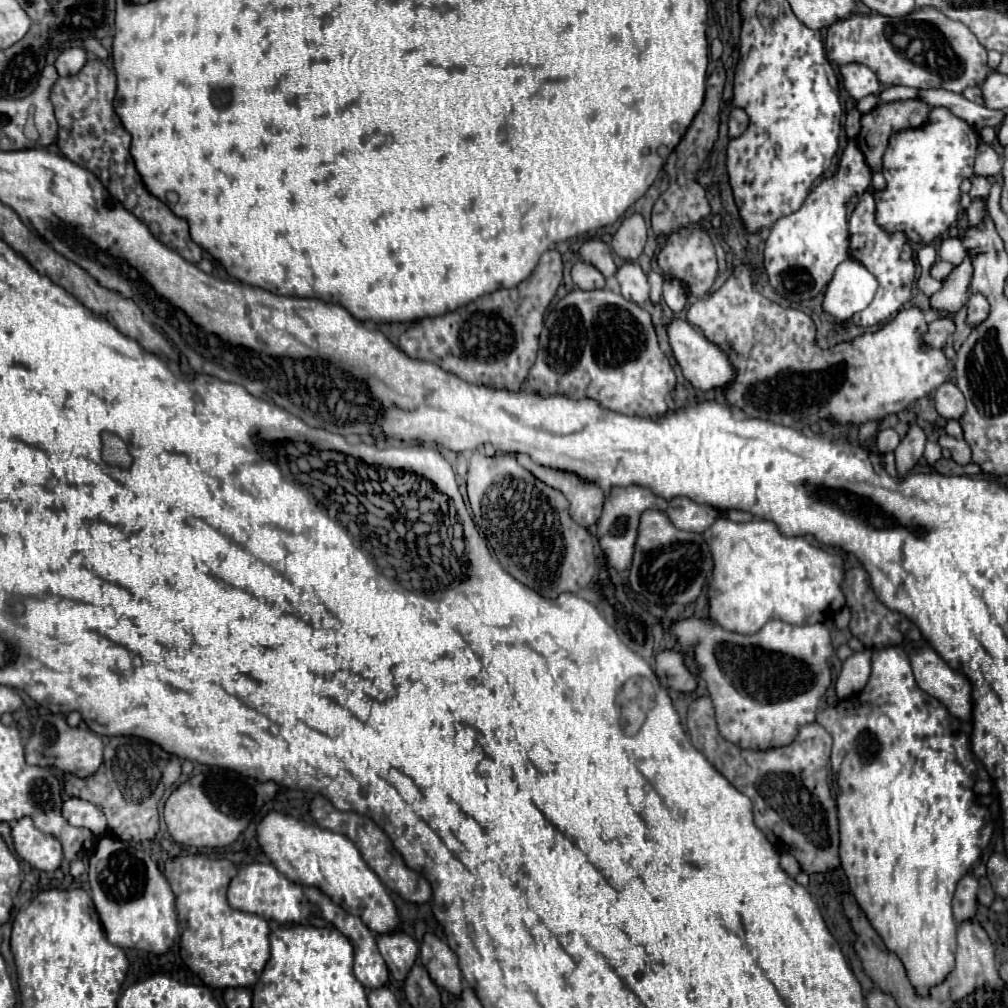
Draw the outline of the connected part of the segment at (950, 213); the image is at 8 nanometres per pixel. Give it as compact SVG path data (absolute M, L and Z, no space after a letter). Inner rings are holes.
M935 107L929 113L929 121L923 129L907 129L891 137L891 143L883 157L883 177L887 181L885 191L875 191L875 217L885 231L901 231L913 243L931 243L945 233L959 215L959 185L973 175L975 151L979 145L977 133L947 107Z

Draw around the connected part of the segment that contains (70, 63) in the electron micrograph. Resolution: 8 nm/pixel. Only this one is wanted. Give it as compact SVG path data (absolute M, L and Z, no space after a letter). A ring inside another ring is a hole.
M71 47L71 49L65 49L57 61L55 61L55 67L57 67L57 73L59 77L69 77L69 75L75 75L79 73L87 63L87 53L83 49L77 49L77 47Z

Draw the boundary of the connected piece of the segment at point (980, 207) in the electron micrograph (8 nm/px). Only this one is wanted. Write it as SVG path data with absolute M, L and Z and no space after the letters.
M973 201L973 203L969 205L969 209L967 209L967 215L969 215L969 223L971 223L971 225L979 223L979 221L983 219L983 215L985 215L985 205L983 205L981 201Z

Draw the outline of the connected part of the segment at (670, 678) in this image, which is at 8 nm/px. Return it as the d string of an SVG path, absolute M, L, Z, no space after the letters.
M663 651L657 655L657 675L663 687L671 687L677 691L693 691L697 681L693 673L685 667L683 657L673 651Z

